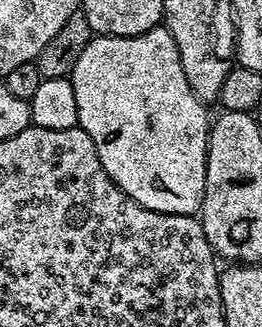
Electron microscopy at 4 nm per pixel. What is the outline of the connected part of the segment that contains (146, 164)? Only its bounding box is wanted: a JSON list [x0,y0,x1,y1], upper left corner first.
[71,27,209,215]

